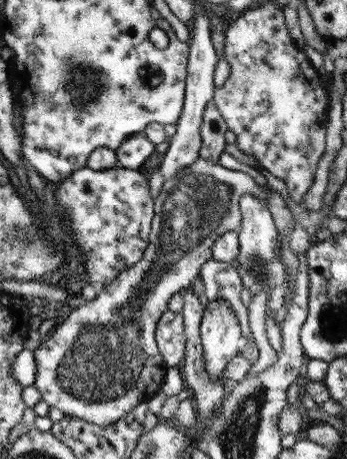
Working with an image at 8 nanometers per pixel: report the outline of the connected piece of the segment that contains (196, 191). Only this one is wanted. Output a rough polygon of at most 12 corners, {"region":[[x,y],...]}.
{"region":[[201,155],[164,180],[143,260],[33,352],[106,426],[161,390],[171,297],[271,187]]}

